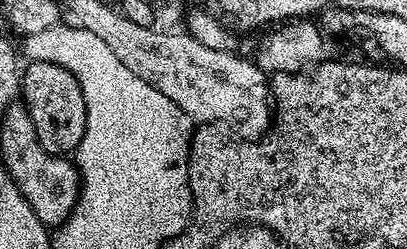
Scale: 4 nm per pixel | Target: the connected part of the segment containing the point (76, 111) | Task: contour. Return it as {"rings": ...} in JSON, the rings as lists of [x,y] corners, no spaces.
{"rings":[[[32,60],[22,71],[19,92],[42,148],[51,155],[74,153],[83,137],[84,113],[83,91],[76,76],[56,63]]]}

